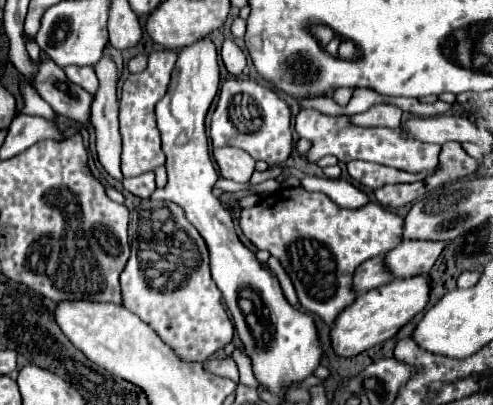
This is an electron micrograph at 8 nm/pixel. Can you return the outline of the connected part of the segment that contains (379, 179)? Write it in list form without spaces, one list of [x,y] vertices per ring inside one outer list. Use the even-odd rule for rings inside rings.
[[[348,162],[348,174],[360,182],[362,186],[368,186],[372,190],[382,188],[384,184],[410,184],[410,182],[418,182],[431,174],[431,172],[410,173],[402,172],[402,170],[394,170],[390,166],[382,166],[382,164],[374,164],[374,162]]]

